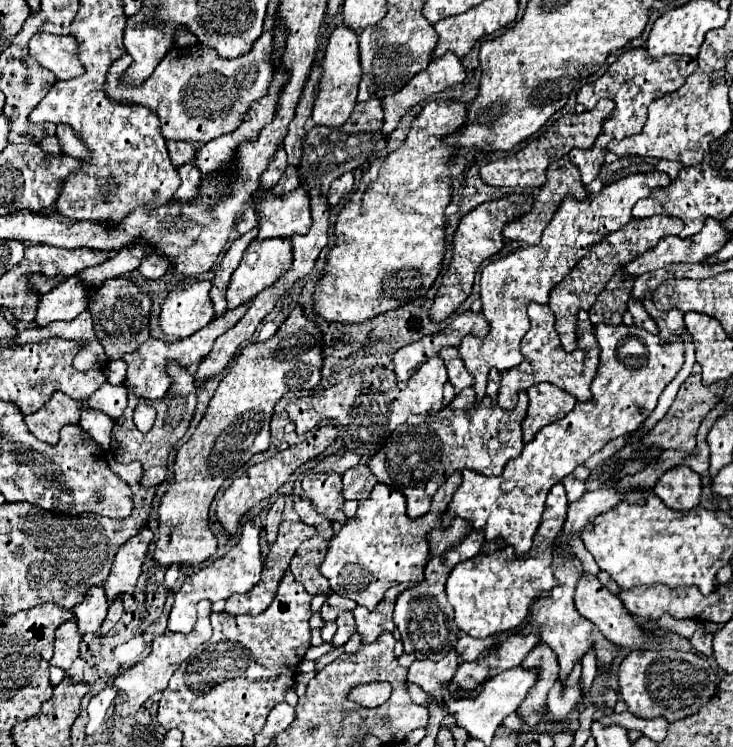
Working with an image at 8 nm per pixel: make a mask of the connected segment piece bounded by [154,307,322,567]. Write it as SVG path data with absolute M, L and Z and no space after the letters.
M296 307L286 317L286 321L280 325L276 335L272 335L266 343L252 343L242 349L242 353L234 359L234 365L230 365L226 377L220 381L194 435L176 453L174 481L170 489L162 495L160 507L158 507L158 541L154 549L154 561L158 565L166 565L166 567L198 565L216 553L218 541L208 527L208 509L216 491L222 487L224 479L228 479L252 455L268 449L270 417L272 417L274 405L282 399L286 391L314 389L320 383L320 367L322 367L322 333L312 321L304 317L300 307Z

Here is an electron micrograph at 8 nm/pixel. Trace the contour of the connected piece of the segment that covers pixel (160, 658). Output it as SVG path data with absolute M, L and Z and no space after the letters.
M200 601L198 603L198 621L196 621L194 629L188 635L172 633L172 631L156 635L152 639L152 645L150 645L152 647L150 655L144 661L140 661L140 663L132 665L130 669L126 669L122 675L118 675L112 681L112 685L120 693L120 701L116 703L116 713L118 715L132 715L132 713L136 713L148 697L152 697L156 691L164 691L168 687L168 681L170 681L172 673L178 669L178 665L182 661L186 661L190 657L190 653L198 645L210 641L210 637L212 637L212 627L210 627L210 619L208 619L210 613L212 613L212 603L210 601Z

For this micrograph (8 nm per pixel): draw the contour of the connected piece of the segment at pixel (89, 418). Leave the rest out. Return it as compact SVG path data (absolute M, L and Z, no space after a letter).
M82 407L80 409L80 427L104 449L110 451L110 433L112 433L112 419L98 409Z

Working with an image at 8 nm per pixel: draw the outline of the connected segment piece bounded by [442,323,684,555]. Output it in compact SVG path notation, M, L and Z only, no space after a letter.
M594 325L596 341L600 345L598 373L590 385L592 399L578 403L564 419L540 429L536 437L524 445L524 451L504 465L502 475L488 477L474 469L462 471L462 485L454 493L442 521L450 525L452 517L464 517L474 529L482 529L486 539L496 535L512 545L516 553L526 553L532 547L532 537L542 521L544 501L552 485L570 475L592 453L600 451L610 439L628 435L654 411L658 397L684 363L684 343L678 335L662 341L636 325Z

